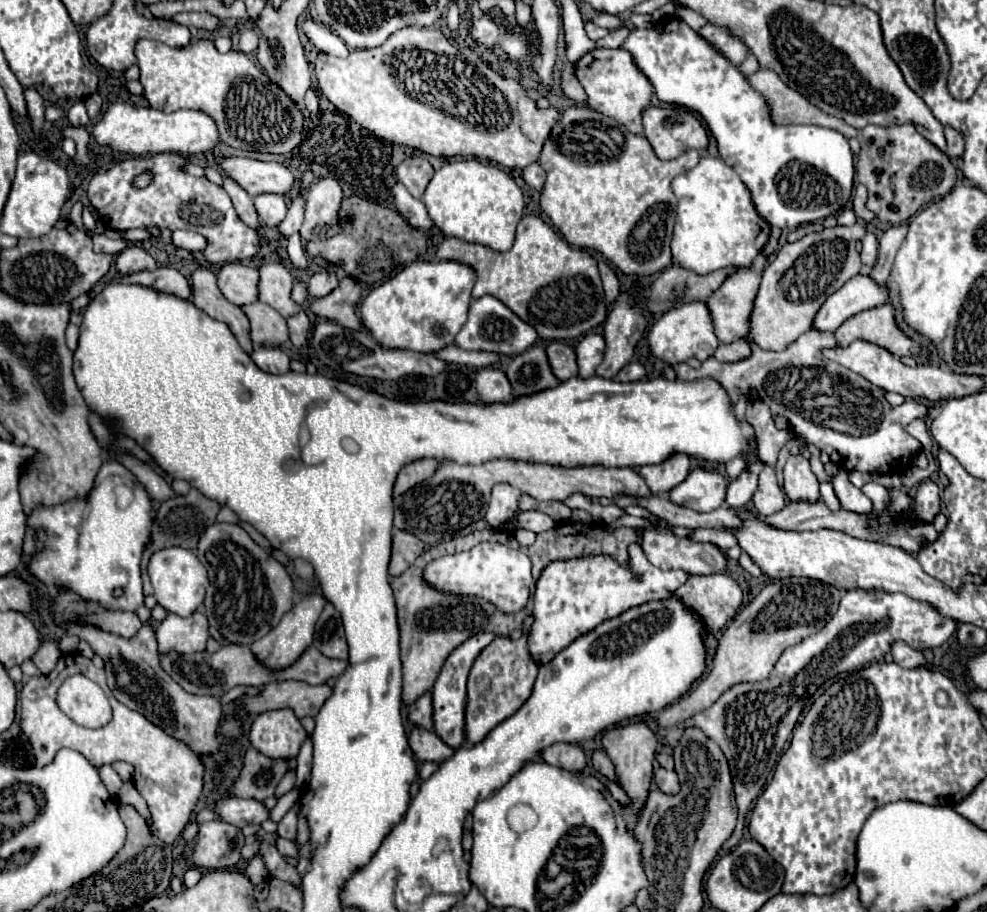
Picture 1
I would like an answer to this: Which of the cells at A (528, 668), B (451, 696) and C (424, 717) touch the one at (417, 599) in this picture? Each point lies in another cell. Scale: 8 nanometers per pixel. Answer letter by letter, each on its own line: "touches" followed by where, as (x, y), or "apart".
A: touches (524, 622)
B: touches (454, 649)
C: touches (417, 699)

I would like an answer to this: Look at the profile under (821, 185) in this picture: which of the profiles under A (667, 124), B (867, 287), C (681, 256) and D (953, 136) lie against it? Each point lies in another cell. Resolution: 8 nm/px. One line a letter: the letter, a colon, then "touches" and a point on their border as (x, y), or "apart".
A: touches (690, 109)
B: apart
C: touches (746, 189)
D: apart

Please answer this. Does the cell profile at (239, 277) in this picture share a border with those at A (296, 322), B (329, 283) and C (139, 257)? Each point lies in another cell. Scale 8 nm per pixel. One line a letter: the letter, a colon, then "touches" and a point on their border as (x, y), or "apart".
A: apart
B: apart
C: apart

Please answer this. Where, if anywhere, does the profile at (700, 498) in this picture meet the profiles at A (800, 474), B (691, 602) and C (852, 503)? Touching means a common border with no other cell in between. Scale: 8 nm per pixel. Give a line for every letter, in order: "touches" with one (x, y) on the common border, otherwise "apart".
A: apart
B: apart
C: apart

